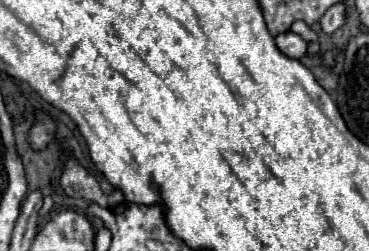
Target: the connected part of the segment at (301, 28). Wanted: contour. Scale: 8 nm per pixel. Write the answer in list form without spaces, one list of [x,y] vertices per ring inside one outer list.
[[[295,22],[295,24],[291,26],[291,30],[295,30],[299,36],[303,36],[307,42],[315,42],[315,40],[317,40],[317,34],[315,34],[305,22]]]

